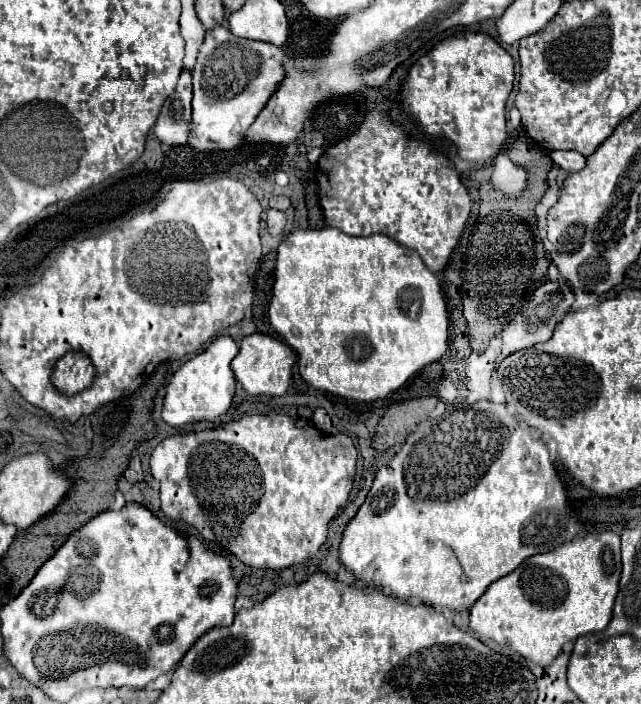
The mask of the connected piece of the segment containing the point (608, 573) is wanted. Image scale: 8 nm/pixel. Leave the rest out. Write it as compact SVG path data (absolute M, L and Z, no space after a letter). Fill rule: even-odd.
M592 532L546 554L528 558L512 574L490 584L470 610L470 628L482 638L490 638L502 646L510 646L536 664L550 664L558 656L558 652L562 652L562 646L566 642L574 642L578 636L600 632L608 626L608 622L612 620L614 598L618 594L620 572L620 536L614 532Z

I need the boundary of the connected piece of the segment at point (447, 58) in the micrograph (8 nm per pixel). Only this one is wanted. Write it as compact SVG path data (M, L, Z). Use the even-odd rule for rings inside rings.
M460 32L438 42L422 56L408 72L402 86L402 106L420 122L420 128L430 136L444 136L458 146L464 160L484 164L492 160L506 140L506 100L514 82L514 58L488 34Z

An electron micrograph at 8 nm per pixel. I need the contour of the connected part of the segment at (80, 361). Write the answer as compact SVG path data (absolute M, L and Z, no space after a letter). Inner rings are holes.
M68 352L62 360L58 360L52 382L64 394L76 394L86 390L94 380L94 366L82 352Z

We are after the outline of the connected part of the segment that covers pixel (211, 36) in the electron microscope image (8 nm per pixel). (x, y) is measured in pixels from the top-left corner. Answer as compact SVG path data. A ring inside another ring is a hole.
M222 26L206 30L204 42L198 48L196 66L192 70L194 98L188 146L198 152L234 150L240 146L248 126L256 120L258 112L284 78L284 60L284 50L274 44L236 38Z

